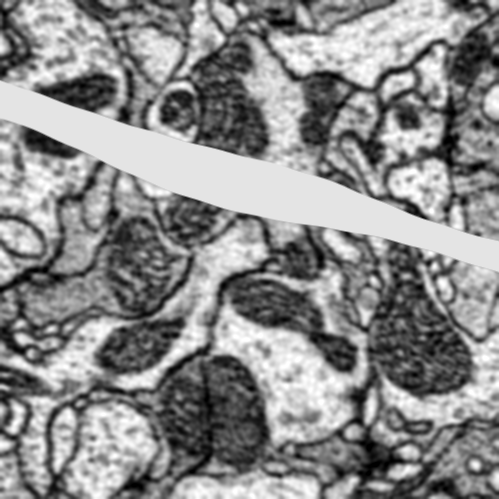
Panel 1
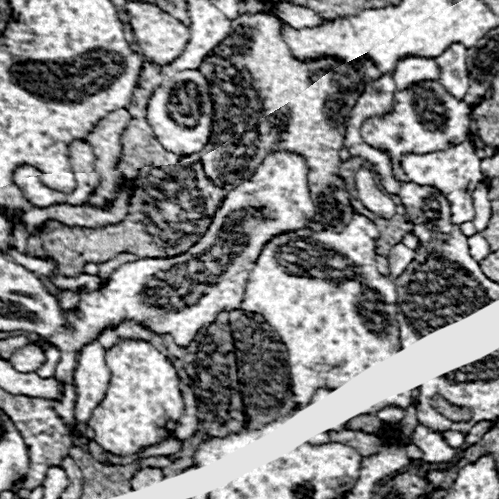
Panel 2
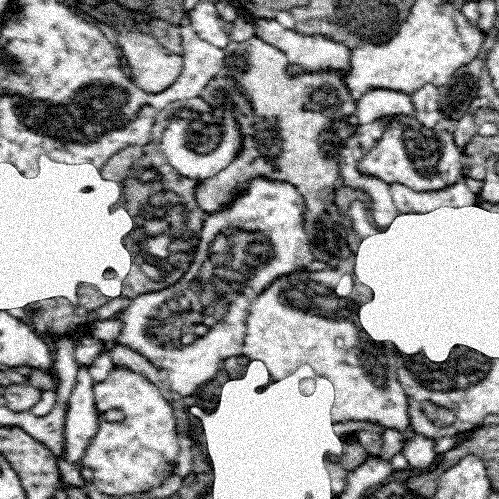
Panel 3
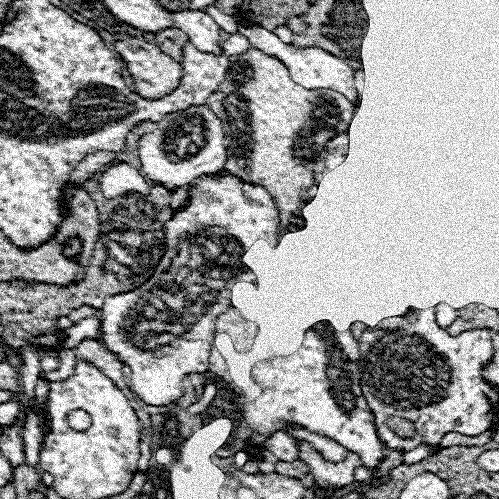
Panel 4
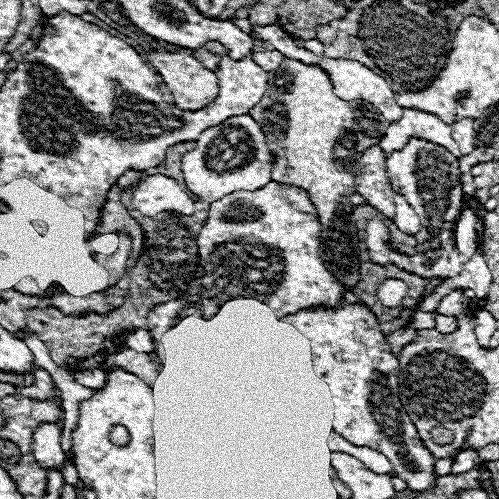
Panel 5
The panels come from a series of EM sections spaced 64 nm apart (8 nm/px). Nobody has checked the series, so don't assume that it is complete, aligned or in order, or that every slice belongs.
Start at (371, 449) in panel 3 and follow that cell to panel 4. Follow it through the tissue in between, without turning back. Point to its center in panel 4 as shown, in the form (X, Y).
(330, 450)

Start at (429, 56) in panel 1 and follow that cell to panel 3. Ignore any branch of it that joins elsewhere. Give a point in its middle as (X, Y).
(426, 109)

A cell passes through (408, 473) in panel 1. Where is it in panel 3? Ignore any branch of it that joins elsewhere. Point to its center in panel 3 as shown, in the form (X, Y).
(420, 451)

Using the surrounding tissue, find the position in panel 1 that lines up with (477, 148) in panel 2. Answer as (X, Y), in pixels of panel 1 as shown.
(453, 158)

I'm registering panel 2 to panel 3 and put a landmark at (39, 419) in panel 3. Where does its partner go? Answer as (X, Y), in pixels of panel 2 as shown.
(45, 379)

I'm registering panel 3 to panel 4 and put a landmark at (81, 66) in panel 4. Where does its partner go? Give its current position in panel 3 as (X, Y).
(82, 58)

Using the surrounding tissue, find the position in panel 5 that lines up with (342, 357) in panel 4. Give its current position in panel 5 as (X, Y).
(381, 372)

